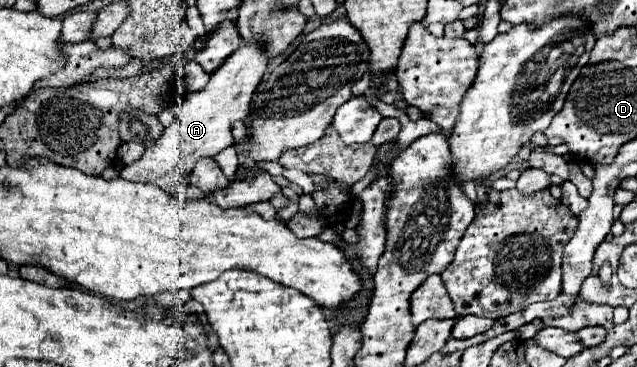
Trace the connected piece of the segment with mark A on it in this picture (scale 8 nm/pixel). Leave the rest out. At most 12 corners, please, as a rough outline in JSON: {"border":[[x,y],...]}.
{"border":[[250,41],[184,97],[120,177],[186,189],[200,157],[234,143],[268,55]]}

